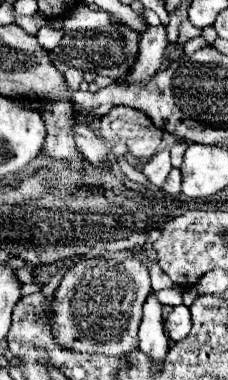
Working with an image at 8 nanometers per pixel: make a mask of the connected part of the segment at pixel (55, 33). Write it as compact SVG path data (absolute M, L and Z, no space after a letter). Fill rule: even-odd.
M48 24L48 26L42 26L42 28L38 30L38 34L36 34L38 44L40 44L44 50L48 50L48 52L50 52L58 42L60 42L60 38L62 38L60 30L52 28L50 24Z

